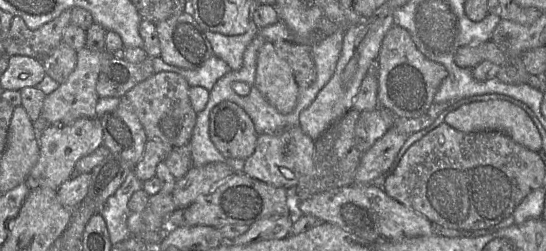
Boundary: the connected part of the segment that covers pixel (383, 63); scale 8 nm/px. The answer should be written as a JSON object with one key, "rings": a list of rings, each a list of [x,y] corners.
{"rings":[[[393,25],[387,31],[378,54],[379,106],[397,117],[416,118],[426,114],[447,76],[448,71],[442,64],[429,60],[417,49],[406,29]]]}

